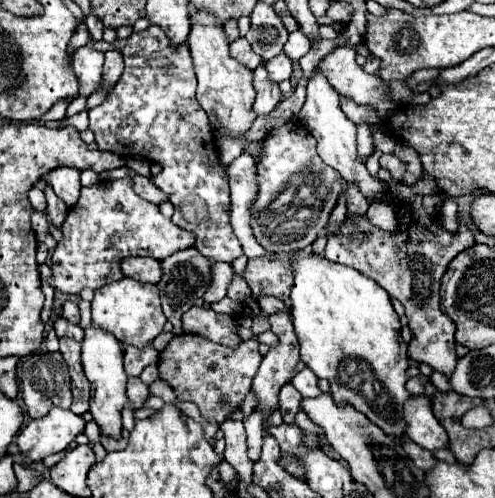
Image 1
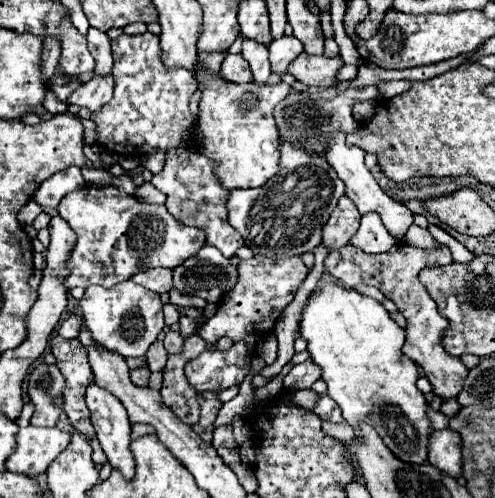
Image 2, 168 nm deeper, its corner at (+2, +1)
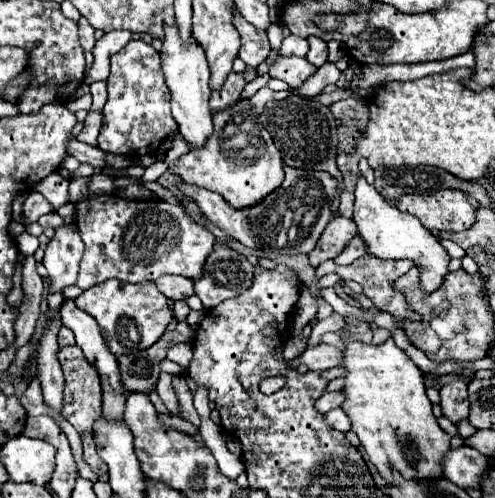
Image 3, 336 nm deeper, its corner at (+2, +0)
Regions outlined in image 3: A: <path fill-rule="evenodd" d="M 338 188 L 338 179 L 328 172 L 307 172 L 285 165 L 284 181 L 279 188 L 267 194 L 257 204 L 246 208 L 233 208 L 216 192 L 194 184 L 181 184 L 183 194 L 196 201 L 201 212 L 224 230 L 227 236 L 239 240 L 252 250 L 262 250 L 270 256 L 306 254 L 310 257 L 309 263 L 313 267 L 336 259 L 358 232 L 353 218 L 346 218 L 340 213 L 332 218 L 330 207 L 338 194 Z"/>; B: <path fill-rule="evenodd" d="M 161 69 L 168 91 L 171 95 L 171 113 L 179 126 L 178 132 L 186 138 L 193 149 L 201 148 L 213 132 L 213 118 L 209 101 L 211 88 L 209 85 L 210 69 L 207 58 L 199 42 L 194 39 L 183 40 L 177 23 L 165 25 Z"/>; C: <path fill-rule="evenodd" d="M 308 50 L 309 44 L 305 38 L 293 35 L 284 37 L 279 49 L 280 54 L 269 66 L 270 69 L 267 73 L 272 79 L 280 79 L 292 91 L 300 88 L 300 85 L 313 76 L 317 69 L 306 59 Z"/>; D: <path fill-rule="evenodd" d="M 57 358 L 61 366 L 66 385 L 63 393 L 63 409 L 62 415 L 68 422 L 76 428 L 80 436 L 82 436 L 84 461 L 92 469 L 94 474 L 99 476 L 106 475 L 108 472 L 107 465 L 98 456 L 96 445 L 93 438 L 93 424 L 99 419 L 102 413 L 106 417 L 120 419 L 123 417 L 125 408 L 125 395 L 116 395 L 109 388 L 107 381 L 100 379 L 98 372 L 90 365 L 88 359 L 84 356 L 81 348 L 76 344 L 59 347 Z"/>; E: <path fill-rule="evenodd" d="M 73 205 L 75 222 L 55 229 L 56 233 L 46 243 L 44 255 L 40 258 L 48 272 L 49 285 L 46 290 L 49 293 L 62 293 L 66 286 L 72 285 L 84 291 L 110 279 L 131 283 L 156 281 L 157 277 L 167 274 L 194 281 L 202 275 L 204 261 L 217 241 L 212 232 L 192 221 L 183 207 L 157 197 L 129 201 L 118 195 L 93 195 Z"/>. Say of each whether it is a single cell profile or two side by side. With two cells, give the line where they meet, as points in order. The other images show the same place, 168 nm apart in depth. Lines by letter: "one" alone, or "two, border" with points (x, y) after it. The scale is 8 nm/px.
A: two, border (332, 218), (321, 232), (309, 254)
B: one
C: two, border (278, 55), (299, 55), (305, 57)
D: two, border (102, 380), (100, 384), (103, 412)
E: two, border (74, 222), (84, 246), (75, 284)

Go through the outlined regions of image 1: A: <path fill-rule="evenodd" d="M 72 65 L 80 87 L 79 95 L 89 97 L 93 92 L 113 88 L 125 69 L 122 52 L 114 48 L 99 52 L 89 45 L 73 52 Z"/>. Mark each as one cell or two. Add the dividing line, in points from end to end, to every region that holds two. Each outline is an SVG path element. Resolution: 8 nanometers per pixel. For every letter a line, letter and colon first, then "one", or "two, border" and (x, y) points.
A: two, border (103, 52), (102, 70), (101, 88)

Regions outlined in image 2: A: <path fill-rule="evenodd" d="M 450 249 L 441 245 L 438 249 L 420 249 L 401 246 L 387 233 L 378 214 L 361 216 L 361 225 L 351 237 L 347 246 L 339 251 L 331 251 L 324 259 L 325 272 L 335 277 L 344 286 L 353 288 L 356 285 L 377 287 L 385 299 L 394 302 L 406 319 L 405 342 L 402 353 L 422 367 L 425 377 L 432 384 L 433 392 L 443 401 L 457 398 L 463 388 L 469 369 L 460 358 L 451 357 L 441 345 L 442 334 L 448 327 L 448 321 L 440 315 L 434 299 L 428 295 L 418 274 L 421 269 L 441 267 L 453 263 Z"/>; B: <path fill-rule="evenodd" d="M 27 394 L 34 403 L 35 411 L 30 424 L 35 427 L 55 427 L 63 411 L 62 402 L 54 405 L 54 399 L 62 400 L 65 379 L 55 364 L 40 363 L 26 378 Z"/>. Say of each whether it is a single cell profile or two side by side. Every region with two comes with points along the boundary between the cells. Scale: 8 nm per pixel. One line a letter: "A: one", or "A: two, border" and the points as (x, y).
A: two, border (348, 244), (352, 244), (369, 253), (385, 252), (397, 245)
B: one

